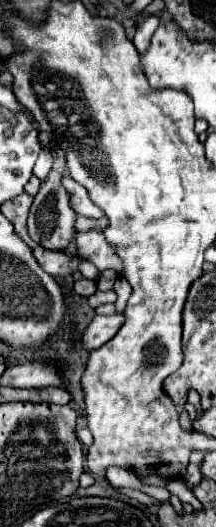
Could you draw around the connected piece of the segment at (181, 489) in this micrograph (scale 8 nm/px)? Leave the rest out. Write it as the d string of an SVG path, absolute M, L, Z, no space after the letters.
M181 478L173 479L166 486L166 489L171 495L178 496L182 502L190 502L196 510L200 508L200 502L196 500L196 496L192 494L192 490L188 489Z

